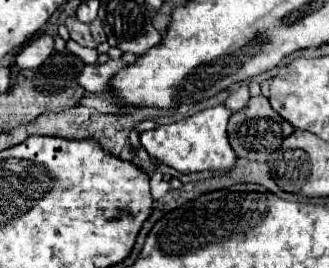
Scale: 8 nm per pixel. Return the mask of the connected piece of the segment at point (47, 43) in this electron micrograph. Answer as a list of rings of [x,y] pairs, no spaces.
[[[40,35],[32,43],[28,43],[16,57],[16,65],[20,69],[36,69],[40,67],[54,51],[54,37],[52,35]]]

